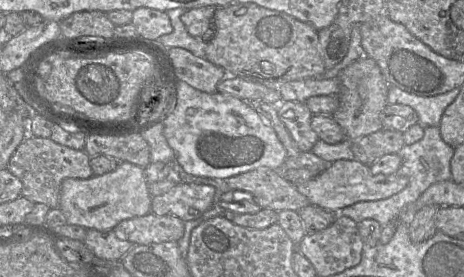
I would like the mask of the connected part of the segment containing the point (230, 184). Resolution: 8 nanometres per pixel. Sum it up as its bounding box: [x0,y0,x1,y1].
[222,167,310,212]

